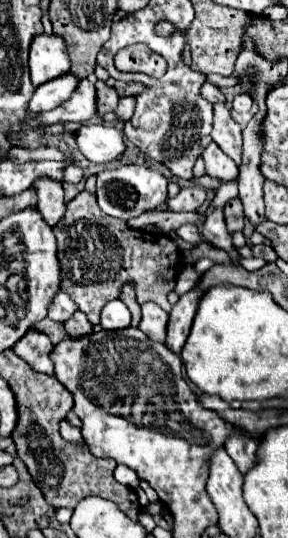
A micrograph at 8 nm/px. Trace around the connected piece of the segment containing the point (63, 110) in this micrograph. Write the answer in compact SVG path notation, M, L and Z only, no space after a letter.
M82 79L78 87L74 89L72 97L46 113L34 115L28 119L30 129L40 129L48 127L54 123L68 123L68 121L88 121L90 117L96 115L96 89L88 79Z

